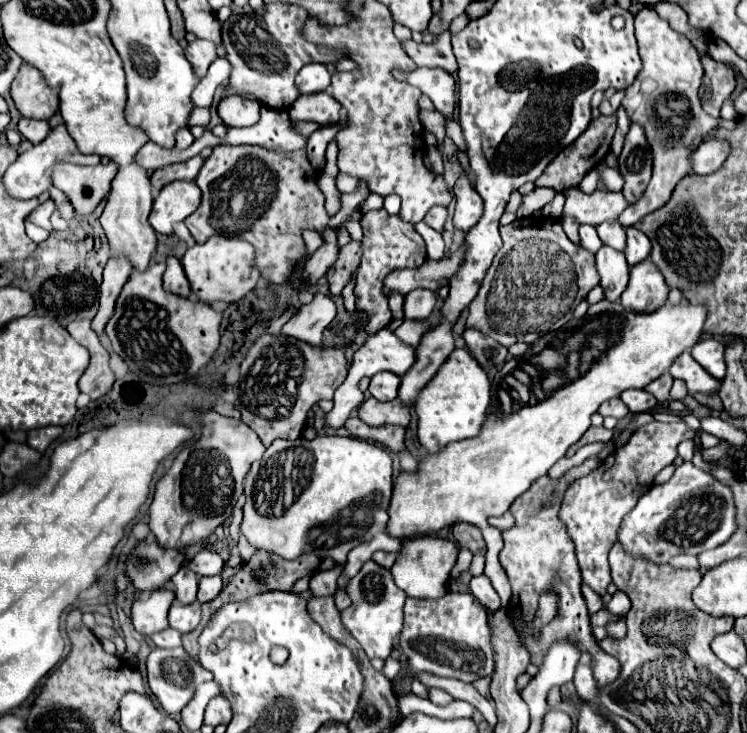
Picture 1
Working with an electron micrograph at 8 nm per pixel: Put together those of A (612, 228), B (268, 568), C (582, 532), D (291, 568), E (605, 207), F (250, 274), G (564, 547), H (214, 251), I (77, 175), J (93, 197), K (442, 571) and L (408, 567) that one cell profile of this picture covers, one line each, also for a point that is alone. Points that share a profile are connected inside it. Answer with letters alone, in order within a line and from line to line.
A
B D
C
E
F H
G
I J
K L

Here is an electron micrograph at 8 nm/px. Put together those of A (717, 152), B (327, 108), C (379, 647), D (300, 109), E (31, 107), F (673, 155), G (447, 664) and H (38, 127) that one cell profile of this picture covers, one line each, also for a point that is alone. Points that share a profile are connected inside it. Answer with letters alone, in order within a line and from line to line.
A
B D
C
E
F
G
H

